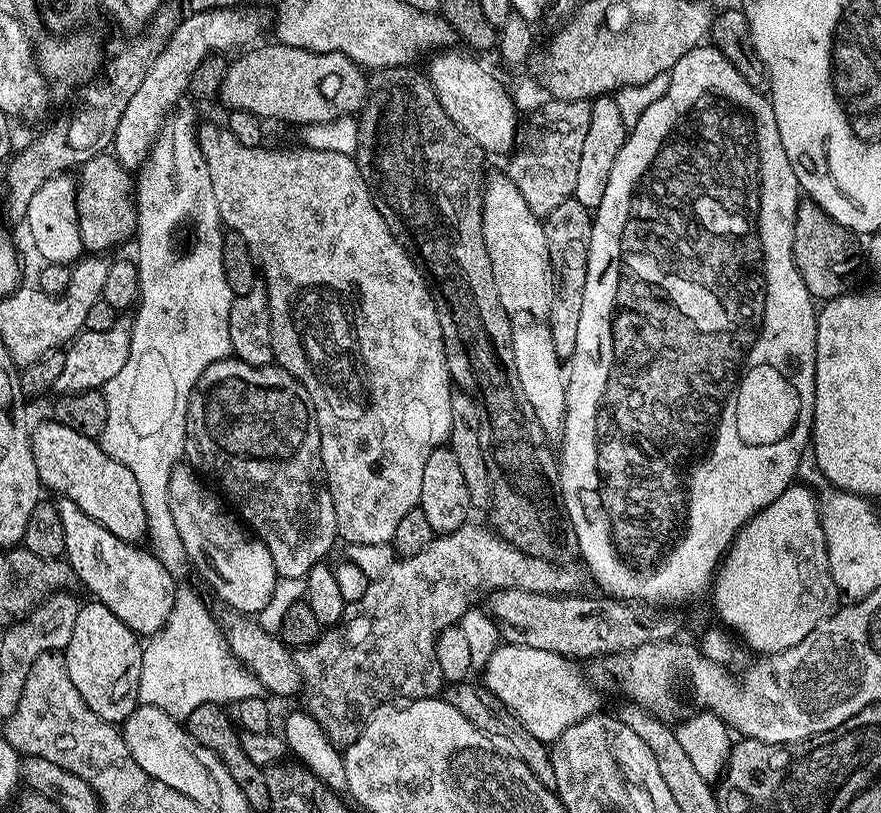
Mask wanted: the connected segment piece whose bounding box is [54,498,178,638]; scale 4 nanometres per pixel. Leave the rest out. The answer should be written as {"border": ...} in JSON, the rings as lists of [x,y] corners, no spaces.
{"border":[[[60,498],[55,501],[55,508],[58,518],[62,518],[62,534],[64,535],[64,556],[67,564],[72,567],[79,578],[81,585],[85,589],[89,588],[93,592],[95,599],[101,604],[105,604],[111,612],[130,630],[141,638],[154,635],[160,627],[167,622],[170,614],[174,610],[176,601],[177,581],[168,573],[166,566],[162,566],[160,560],[146,552],[139,552],[139,547],[133,546],[125,540],[119,540],[106,526],[102,526],[94,518],[87,516],[80,507],[70,499]]]}

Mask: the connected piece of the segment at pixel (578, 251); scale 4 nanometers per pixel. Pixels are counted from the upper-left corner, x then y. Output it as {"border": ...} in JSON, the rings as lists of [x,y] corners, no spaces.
{"border":[[[574,198],[564,200],[553,208],[543,221],[542,239],[548,247],[548,263],[551,275],[556,275],[552,298],[548,305],[547,325],[552,330],[551,343],[555,355],[570,358],[574,354],[574,342],[578,342],[578,317],[582,314],[582,294],[586,290],[588,251],[592,237],[593,213]]]}

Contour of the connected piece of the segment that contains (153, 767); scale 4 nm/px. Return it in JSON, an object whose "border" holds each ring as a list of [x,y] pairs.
{"border":[[[137,706],[124,721],[122,735],[134,762],[138,762],[138,766],[142,766],[150,778],[162,782],[178,794],[188,792],[192,784],[200,784],[200,768],[204,768],[212,780],[220,780],[220,784],[234,783],[224,763],[209,748],[204,748],[202,742],[195,740],[181,721],[154,706]]]}

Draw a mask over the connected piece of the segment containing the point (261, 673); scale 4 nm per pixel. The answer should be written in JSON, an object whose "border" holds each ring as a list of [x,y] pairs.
{"border":[[[223,607],[222,611],[217,611],[216,619],[229,653],[245,671],[255,677],[261,689],[278,696],[292,696],[299,692],[304,679],[301,663],[299,666],[294,658],[295,653],[277,635],[265,631],[257,619],[235,608]]]}

